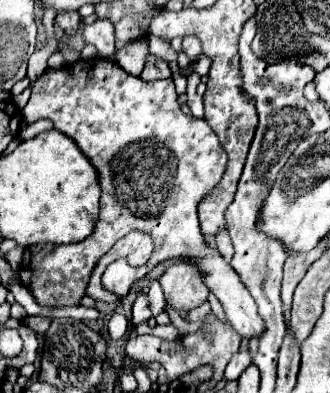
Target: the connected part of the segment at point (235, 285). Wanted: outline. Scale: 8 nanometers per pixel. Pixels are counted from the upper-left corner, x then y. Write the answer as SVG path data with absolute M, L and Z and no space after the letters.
M94 58L86 62L74 62L68 66L62 66L58 70L46 70L32 86L32 96L28 104L22 110L26 122L36 122L42 118L48 118L54 122L54 128L72 138L78 148L90 158L94 168L100 174L100 180L114 180L112 182L100 182L102 184L102 198L100 198L100 218L96 222L94 232L76 244L36 244L24 250L22 266L20 266L20 282L32 292L32 296L42 306L76 306L80 298L84 296L84 288L88 282L88 276L98 262L100 256L104 256L116 240L124 238L132 230L142 230L152 236L154 252L150 260L136 268L136 280L146 276L158 262L170 260L170 258L194 258L200 266L200 270L206 274L206 284L210 292L220 300L228 322L236 332L240 332L242 338L250 340L254 336L264 334L264 320L258 314L256 302L252 300L250 292L244 288L240 276L232 270L232 266L220 256L216 248L210 248L204 244L204 236L198 226L198 214L196 206L198 202L220 182L220 176L226 168L226 152L220 146L216 134L208 126L204 118L186 116L180 110L178 94L174 92L172 78L168 80L154 80L144 82L138 76L126 74L116 62Z

